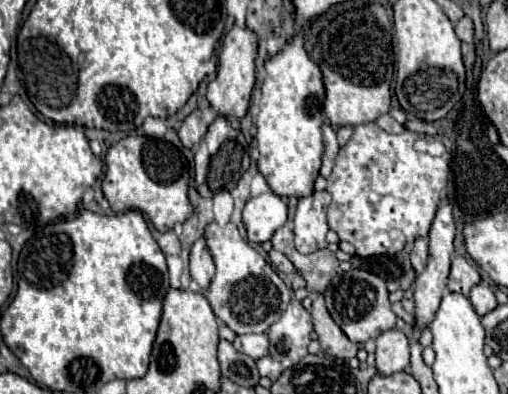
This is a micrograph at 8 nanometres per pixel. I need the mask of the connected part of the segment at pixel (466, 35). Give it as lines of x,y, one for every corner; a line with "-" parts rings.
463,16
463,18
455,24
455,32
457,32
457,38
459,38
461,42
471,44
471,42
473,42
473,22
471,22
471,18

